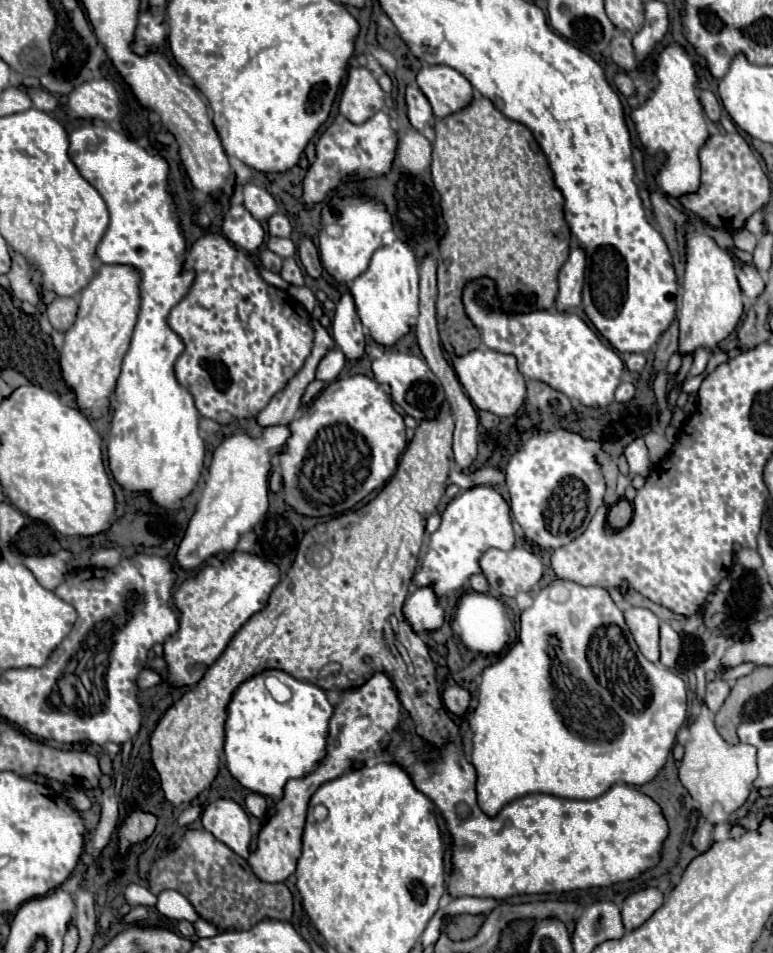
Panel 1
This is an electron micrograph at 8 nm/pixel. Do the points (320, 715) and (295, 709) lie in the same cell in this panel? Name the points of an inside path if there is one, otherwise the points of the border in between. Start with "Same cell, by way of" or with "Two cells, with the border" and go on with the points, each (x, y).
Same cell, by way of (312, 725)

